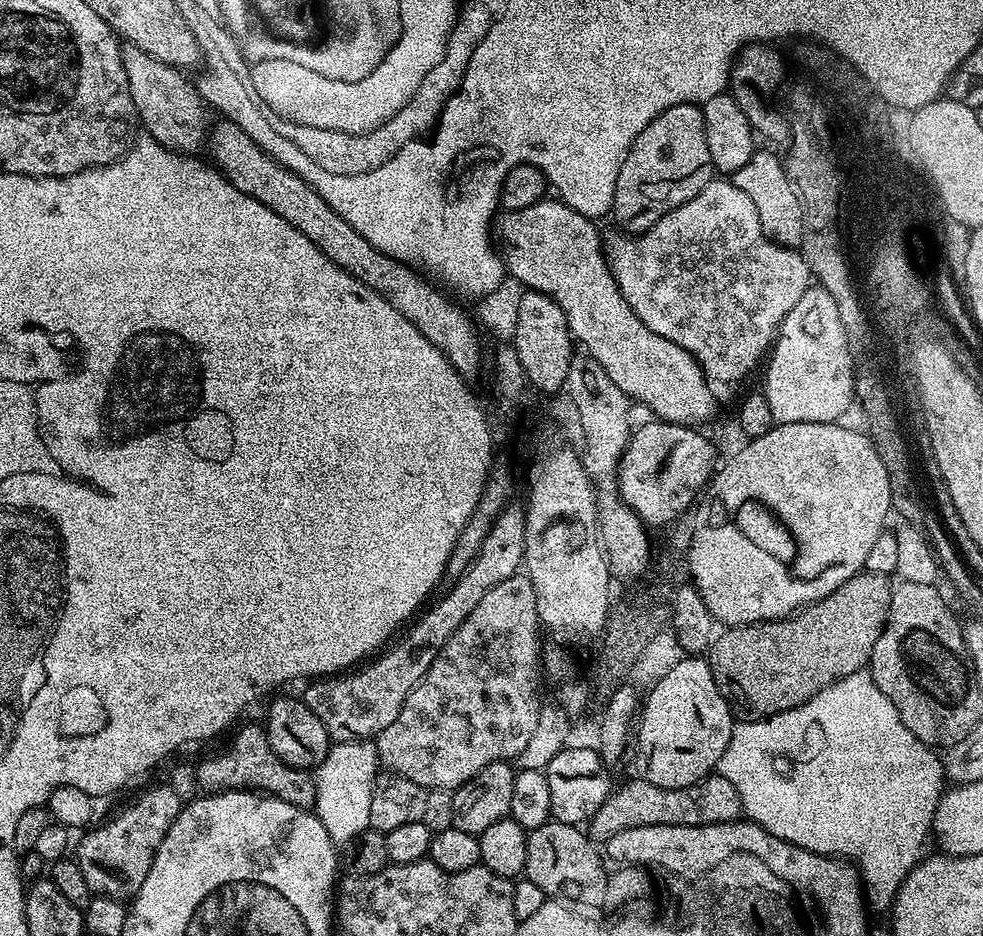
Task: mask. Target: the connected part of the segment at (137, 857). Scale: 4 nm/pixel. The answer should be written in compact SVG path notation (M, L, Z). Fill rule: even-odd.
M171 783L156 784L148 788L137 800L132 800L117 816L109 818L105 824L97 823L83 833L80 845L75 845L75 859L86 874L93 893L97 896L109 896L115 900L131 901L142 890L146 874L154 862L154 854L166 838L174 818L178 818L182 801L174 794ZM97 827L97 828L96 828ZM76 852L76 853L75 853Z

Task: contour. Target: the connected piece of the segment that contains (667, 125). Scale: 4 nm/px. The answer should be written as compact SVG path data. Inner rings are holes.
M698 104L670 106L658 114L638 134L634 146L618 170L618 182L610 211L616 215L621 229L629 234L639 234L654 226L679 204L690 202L714 178L710 146L706 146L704 109Z

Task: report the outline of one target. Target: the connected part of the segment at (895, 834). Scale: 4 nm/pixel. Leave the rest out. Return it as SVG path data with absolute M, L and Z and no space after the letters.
M864 670L854 672L841 680L835 680L818 694L811 696L802 706L779 712L769 716L766 720L737 723L732 729L732 737L720 759L718 774L722 778L726 778L726 782L730 782L730 786L734 786L734 790L738 790L743 815L752 823L762 826L762 830L766 830L774 838L790 842L807 852L816 852L820 856L851 858L855 861L861 881L866 885L867 903L873 909L876 907L884 908L884 910L891 909L892 899L896 897L896 891L902 886L906 874L910 874L910 870L914 870L914 866L924 859L926 855L924 847L927 846L928 840L930 844L934 810L946 788L941 757L927 744L916 740L914 734L910 734L910 730L906 730L902 718L898 718L898 710L894 710L894 702L890 702L890 698L886 698L886 694L882 694L882 690L878 690L871 675Z

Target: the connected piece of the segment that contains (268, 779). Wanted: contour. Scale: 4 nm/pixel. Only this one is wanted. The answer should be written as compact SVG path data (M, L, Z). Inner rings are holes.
M241 723L231 733L232 741L229 742L225 752L220 752L217 756L208 756L196 764L196 782L199 791L211 794L251 790L277 796L305 810L315 809L318 803L317 781L315 779L312 781L307 771L291 768L289 764L282 762L282 758L274 754L268 741L268 733L261 725L259 728L256 724L243 724Z

